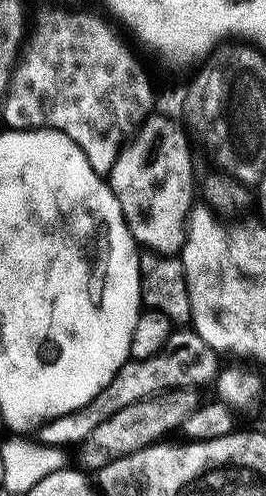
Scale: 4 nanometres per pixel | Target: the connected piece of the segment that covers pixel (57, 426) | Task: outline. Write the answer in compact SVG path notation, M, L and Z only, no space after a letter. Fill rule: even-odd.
M179 327L172 332L171 338L157 355L140 361L127 360L113 375L109 387L105 387L85 407L73 411L69 415L61 415L57 419L47 421L37 430L37 439L43 445L56 447L76 446L93 431L93 427L101 427L109 415L117 415L121 407L129 407L129 403L140 401L146 397L154 397L156 393L165 393L168 389L195 389L199 385L210 386L221 370L220 354L215 352L201 335L197 335L190 327Z

